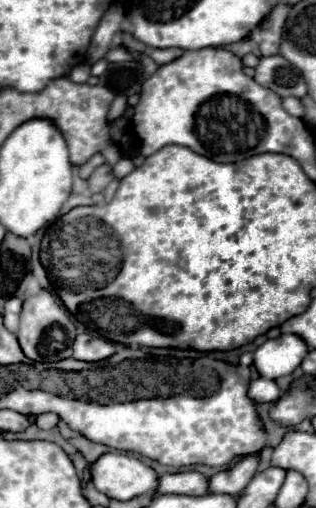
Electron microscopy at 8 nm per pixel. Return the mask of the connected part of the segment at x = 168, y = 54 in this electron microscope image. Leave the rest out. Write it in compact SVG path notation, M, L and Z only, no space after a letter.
M149 49L149 57L157 63L157 65L165 65L175 61L177 57L181 57L185 51L183 49Z

